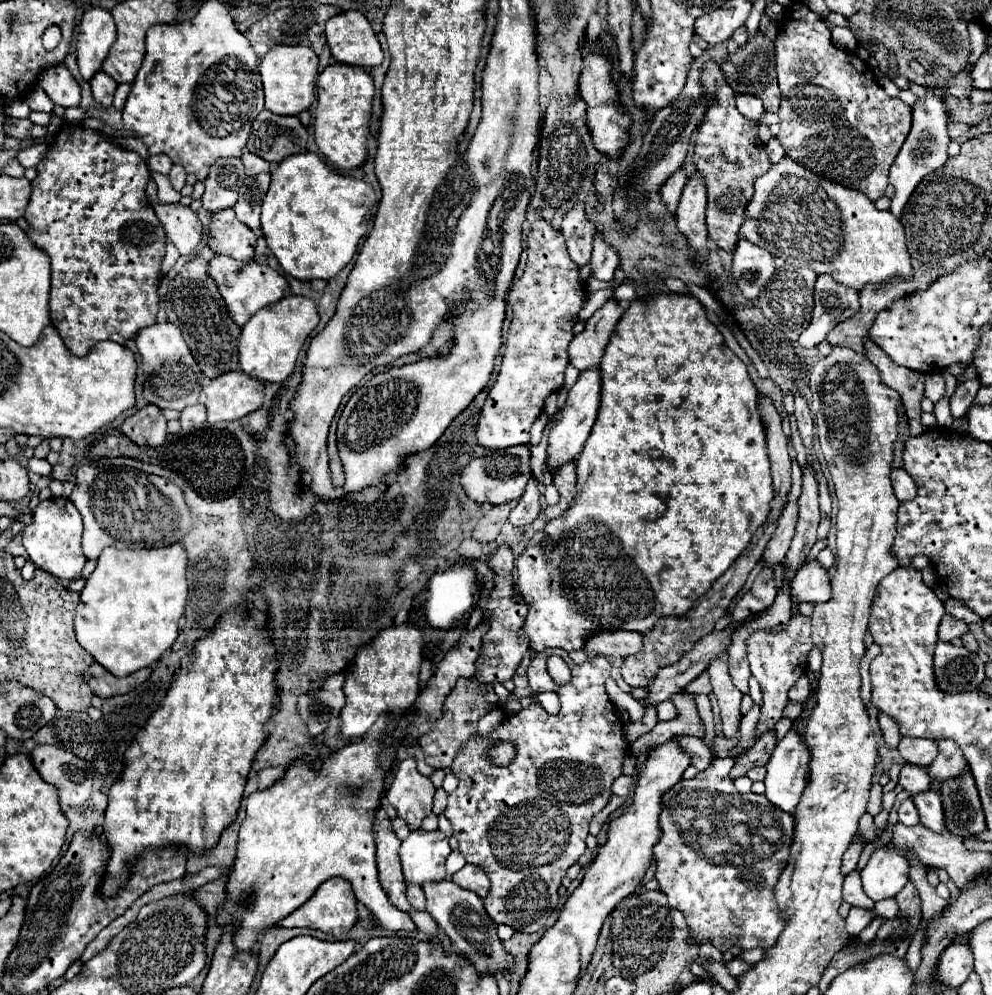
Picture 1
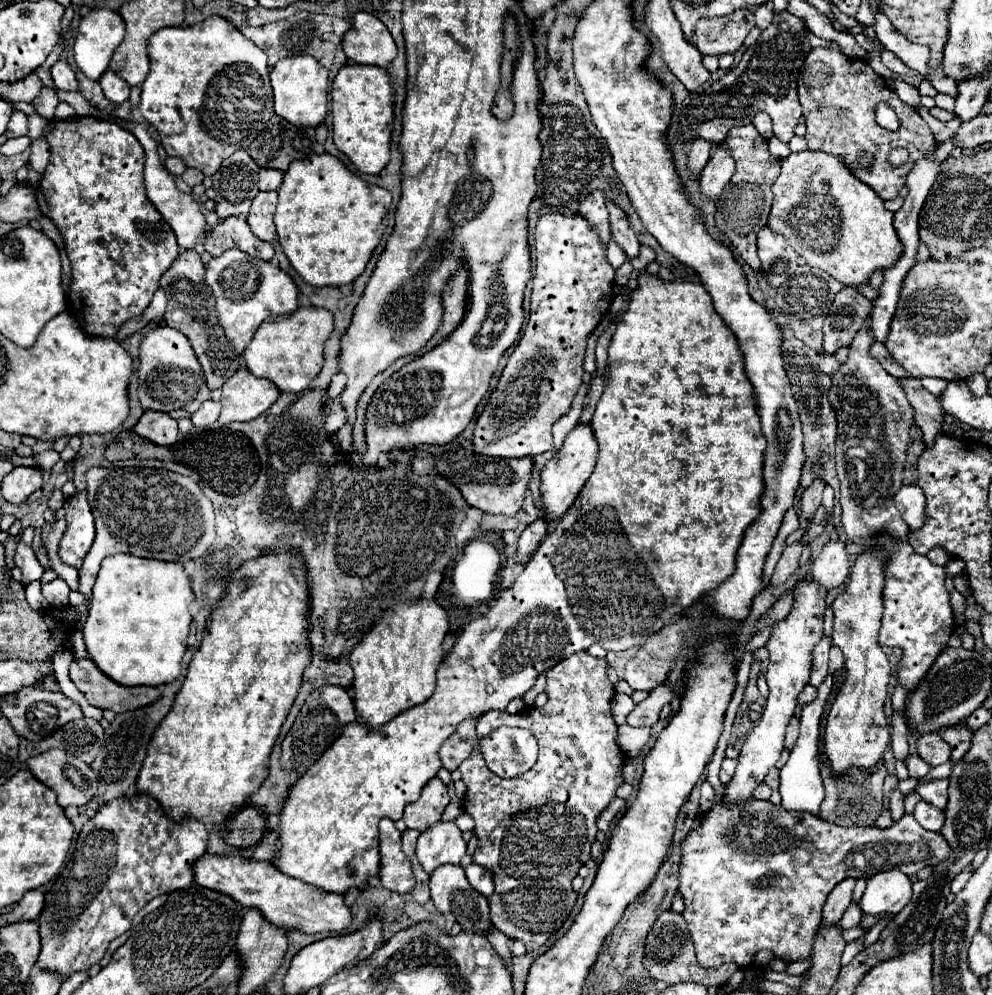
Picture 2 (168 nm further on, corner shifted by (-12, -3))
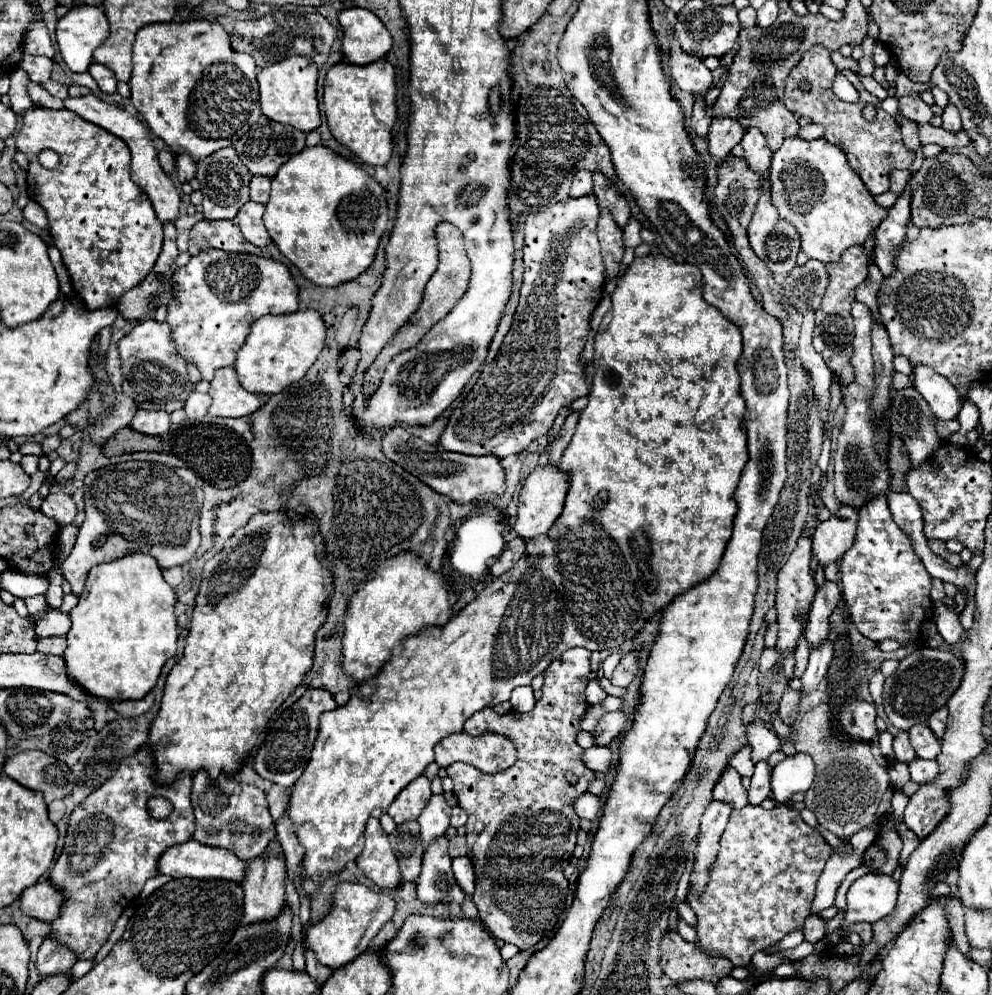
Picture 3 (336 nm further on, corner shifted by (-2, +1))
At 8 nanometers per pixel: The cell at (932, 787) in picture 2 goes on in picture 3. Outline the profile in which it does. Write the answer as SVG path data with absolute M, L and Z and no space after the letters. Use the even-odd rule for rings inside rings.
M913 760L913 764L909 764L909 772L911 772L911 780L915 784L931 784L937 780L939 776L939 764L937 760Z

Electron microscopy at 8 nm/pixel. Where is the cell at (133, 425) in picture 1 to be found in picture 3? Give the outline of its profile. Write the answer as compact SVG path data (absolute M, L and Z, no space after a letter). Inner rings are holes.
M137 410L137 414L131 420L131 428L147 434L147 436L161 436L169 430L169 414L159 410L159 412L149 412L149 410Z

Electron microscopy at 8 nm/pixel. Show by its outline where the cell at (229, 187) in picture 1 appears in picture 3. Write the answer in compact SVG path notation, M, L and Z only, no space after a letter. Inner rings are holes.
M233 146L221 148L197 164L197 180L203 192L203 216L209 220L231 220L237 216L239 208L249 200L249 180L251 174L239 160Z

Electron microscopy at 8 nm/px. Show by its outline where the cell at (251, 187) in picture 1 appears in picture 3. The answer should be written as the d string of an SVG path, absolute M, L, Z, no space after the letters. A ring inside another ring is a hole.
M249 200L245 206L241 206L239 214L235 216L235 222L241 228L245 240L259 248L263 248L271 242L265 226L263 226L263 212L265 212L263 204Z

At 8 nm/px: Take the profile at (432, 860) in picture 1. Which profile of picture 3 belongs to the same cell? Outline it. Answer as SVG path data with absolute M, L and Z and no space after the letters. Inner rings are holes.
M433 796L429 800L429 804L425 806L425 810L421 812L421 816L417 818L419 826L421 826L421 842L423 848L429 848L435 840L443 838L447 828L449 828L449 818L451 818L451 808L445 802L445 798Z

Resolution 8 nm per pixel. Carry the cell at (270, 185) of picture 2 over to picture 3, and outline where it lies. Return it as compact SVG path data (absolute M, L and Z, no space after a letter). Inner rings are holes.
M253 176L253 178L251 178L249 192L251 192L251 200L253 200L253 202L267 204L267 200L269 200L269 190L271 190L271 178L269 178L269 176Z

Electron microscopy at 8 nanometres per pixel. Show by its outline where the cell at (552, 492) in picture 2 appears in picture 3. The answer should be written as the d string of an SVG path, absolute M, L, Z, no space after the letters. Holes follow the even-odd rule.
M549 462L547 466L537 466L529 474L529 478L525 480L523 490L521 490L515 532L521 538L535 538L539 534L545 534L551 528L551 524L559 518L567 492L569 492L569 476L565 472L561 472L559 464Z

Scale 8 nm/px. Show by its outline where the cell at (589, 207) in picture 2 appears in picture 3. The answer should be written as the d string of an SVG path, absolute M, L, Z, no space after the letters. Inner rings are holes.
M581 170L575 174L573 178L573 186L571 186L571 198L581 198L593 192L593 180L591 174L587 170Z

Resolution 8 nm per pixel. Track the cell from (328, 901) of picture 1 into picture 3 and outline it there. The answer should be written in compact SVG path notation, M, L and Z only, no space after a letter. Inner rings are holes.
M189 840L185 844L177 844L175 848L167 848L161 856L161 874L171 878L197 878L197 880L227 880L233 884L241 884L245 880L247 864L237 858L227 848L213 848L201 844L197 840Z

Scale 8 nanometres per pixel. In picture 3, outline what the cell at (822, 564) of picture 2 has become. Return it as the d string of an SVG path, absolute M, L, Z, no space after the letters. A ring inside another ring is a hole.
M841 506L837 514L833 514L827 522L821 522L813 534L813 556L819 566L829 566L847 552L853 544L857 528L857 512L849 506Z

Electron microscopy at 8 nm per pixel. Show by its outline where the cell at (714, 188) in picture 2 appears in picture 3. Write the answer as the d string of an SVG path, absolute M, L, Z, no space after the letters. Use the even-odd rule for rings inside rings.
M727 116L713 120L711 128L709 128L709 136L707 136L711 160L721 164L725 160L725 156L731 152L731 148L741 142L741 136L743 136L743 126L741 124L737 126L735 120L731 120Z

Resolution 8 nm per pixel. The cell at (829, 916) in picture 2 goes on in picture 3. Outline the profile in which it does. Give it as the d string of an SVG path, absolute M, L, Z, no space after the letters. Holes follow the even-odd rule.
M819 914L807 916L805 928L803 928L803 934L805 934L807 942L811 942L811 944L819 942L825 936L825 930L827 930L827 920L825 918L821 918Z

